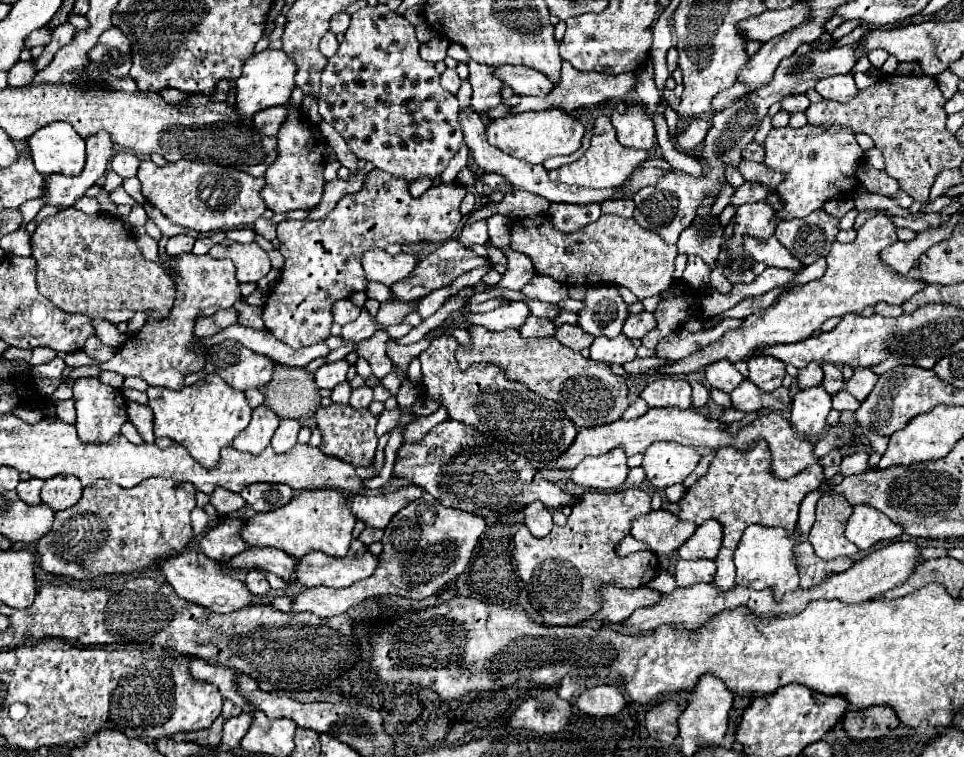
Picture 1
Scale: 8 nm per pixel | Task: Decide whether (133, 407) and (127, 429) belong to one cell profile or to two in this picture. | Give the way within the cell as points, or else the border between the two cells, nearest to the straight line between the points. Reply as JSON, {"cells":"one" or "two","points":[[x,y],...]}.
{"cells":"two","points":[[128,421],[135,423],[135,425],[138,427],[138,430],[140,431],[140,434],[142,435],[142,438],[144,438],[145,443]]}

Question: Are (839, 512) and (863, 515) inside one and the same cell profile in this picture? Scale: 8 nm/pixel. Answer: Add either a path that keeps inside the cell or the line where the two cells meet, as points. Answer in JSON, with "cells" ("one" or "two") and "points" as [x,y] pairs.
{"cells":"two","points":[[853,507],[852,515],[850,516],[848,523],[846,524],[845,535],[850,542],[853,542],[859,548],[859,550]]}

